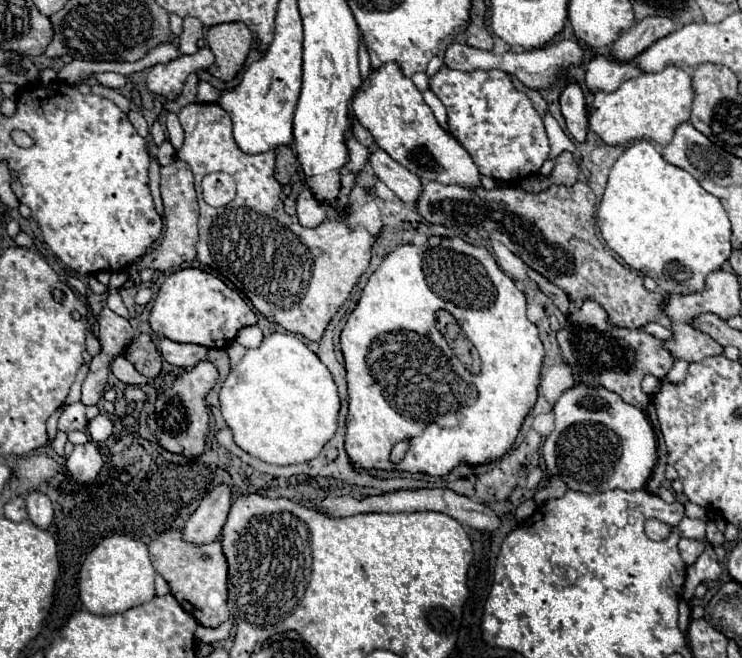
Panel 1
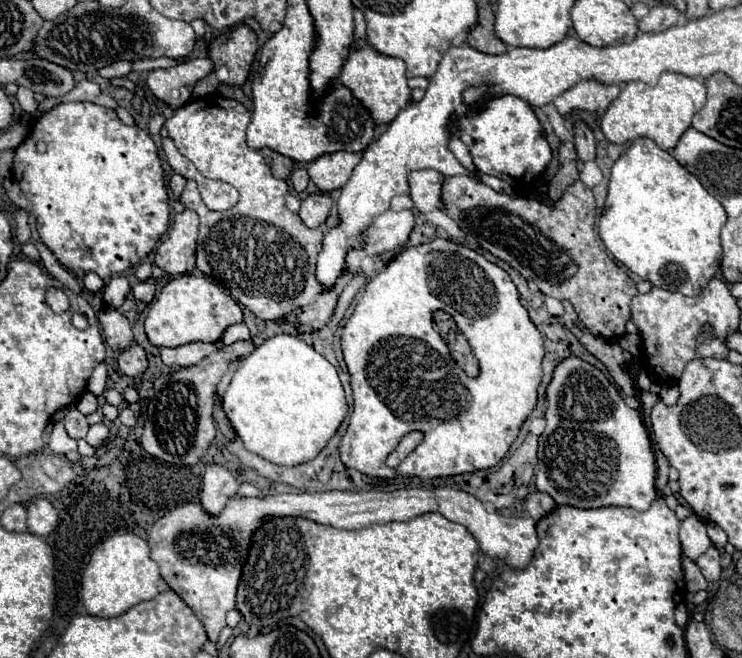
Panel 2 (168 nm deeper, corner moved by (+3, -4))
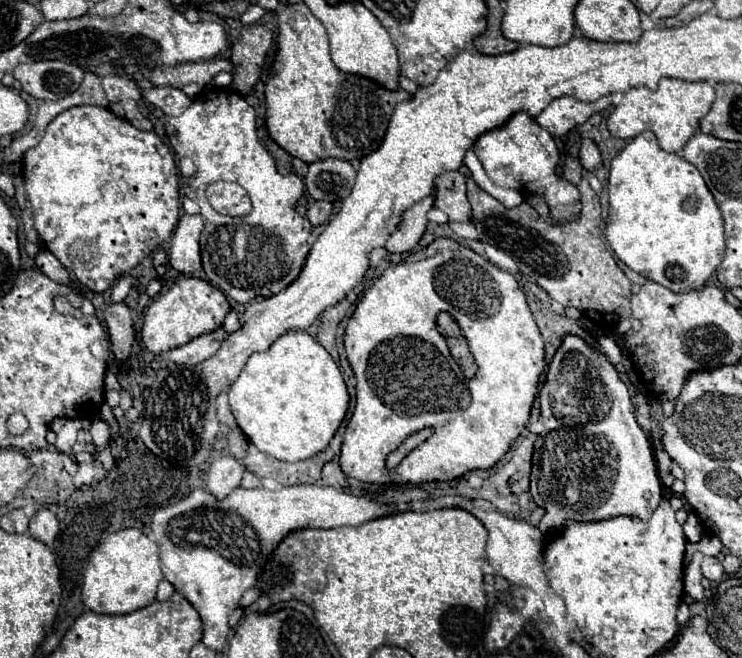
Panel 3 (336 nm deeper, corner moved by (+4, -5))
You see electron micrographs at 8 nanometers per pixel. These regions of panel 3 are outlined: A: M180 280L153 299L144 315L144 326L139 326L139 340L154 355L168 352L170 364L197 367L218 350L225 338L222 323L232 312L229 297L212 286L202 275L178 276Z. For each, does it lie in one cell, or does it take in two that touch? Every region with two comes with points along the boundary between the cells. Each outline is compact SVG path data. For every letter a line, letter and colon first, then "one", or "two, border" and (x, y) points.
A: two, border (220, 329), (218, 328), (209, 333), (201, 333), (173, 347), (168, 352)

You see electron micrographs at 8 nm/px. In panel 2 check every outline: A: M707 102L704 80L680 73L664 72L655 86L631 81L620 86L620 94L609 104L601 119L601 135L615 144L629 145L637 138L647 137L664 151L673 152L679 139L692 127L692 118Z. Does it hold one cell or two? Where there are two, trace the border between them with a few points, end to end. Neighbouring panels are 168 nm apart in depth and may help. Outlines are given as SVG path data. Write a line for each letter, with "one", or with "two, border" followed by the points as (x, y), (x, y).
A: one

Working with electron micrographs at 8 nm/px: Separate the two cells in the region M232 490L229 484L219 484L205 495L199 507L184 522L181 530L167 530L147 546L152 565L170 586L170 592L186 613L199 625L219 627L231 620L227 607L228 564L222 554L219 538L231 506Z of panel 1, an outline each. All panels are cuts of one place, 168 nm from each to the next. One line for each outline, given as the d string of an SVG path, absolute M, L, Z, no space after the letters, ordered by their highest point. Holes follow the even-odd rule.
M219 484L205 495L199 507L184 522L182 540L193 546L209 545L222 533L231 506L232 490L229 484Z
M167 530L154 538L147 546L152 565L170 586L170 592L186 613L190 613L199 625L208 628L219 627L231 620L227 607L228 564L222 554L219 540L209 545L193 546L182 540L181 530Z

